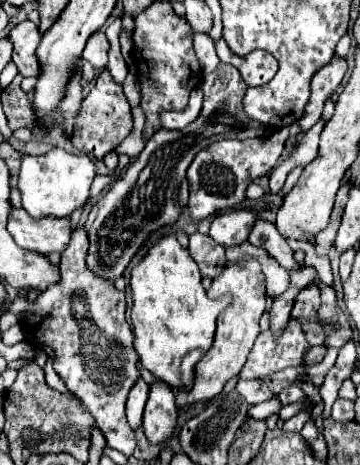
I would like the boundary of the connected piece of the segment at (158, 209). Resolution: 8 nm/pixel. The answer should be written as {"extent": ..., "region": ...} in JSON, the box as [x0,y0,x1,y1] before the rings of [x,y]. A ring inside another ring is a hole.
{"extent":[85,63,271,281],"region":[[[219,63],[219,67],[203,77],[203,111],[199,113],[193,125],[187,125],[181,131],[169,131],[159,127],[153,137],[147,141],[141,155],[129,165],[127,173],[111,187],[111,191],[101,197],[85,223],[85,231],[89,235],[89,251],[87,251],[87,265],[89,271],[97,277],[105,277],[107,281],[117,281],[125,267],[129,265],[135,251],[143,245],[147,235],[163,225],[171,225],[177,221],[181,213],[179,205],[179,185],[185,179],[187,167],[191,165],[193,157],[203,149],[209,147],[213,141],[237,137],[263,137],[271,131],[257,121],[249,119],[243,111],[243,95],[245,95],[245,81],[233,65]],[[227,113],[231,123],[219,121],[219,115]]]}

